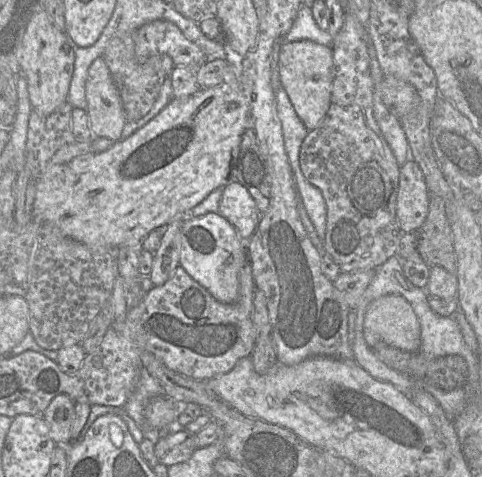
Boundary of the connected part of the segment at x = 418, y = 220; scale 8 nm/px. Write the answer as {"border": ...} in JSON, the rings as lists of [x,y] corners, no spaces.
{"border":[[[413,159],[400,167],[396,215],[403,233],[417,232],[429,210],[429,191],[424,175]]]}

